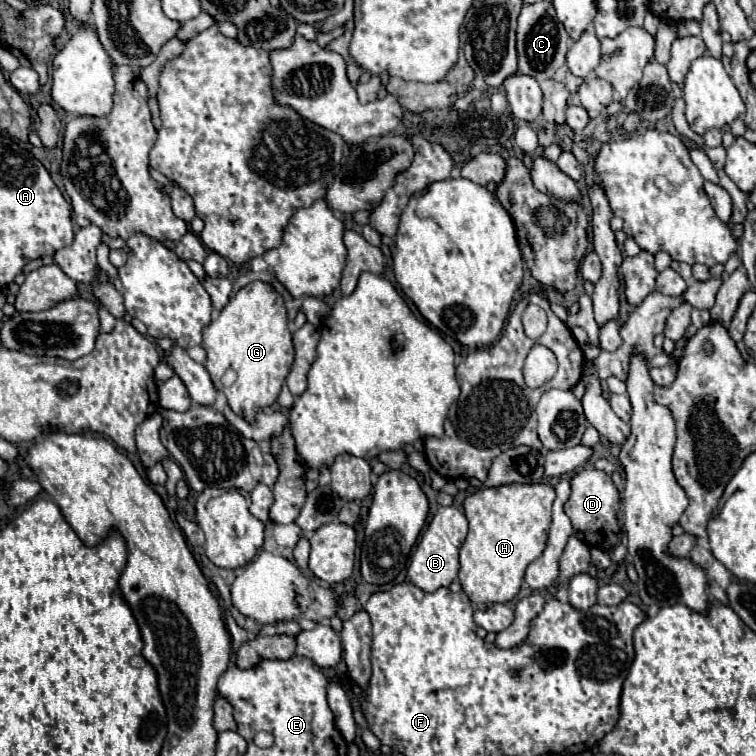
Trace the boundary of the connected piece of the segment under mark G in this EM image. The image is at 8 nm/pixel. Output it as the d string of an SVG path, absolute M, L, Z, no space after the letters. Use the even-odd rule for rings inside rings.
M247 284L205 328L203 346L207 350L205 368L215 384L219 384L227 368L237 372L237 380L233 386L223 388L223 394L227 396L227 402L235 414L243 416L249 424L255 424L257 412L277 402L281 386L293 364L293 344L283 298L275 294L269 284Z

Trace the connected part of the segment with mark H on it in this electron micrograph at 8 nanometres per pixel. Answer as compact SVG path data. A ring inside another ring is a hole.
M551 484L483 486L465 498L463 510L469 520L469 534L459 552L459 580L463 592L479 608L517 596L527 564L539 558L547 546L553 498Z

